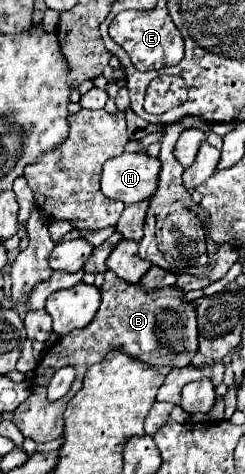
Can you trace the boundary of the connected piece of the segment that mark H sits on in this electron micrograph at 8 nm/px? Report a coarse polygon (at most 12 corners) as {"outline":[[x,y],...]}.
{"outline":[[144,152],[110,158],[102,192],[134,204],[154,194],[160,160]]}

